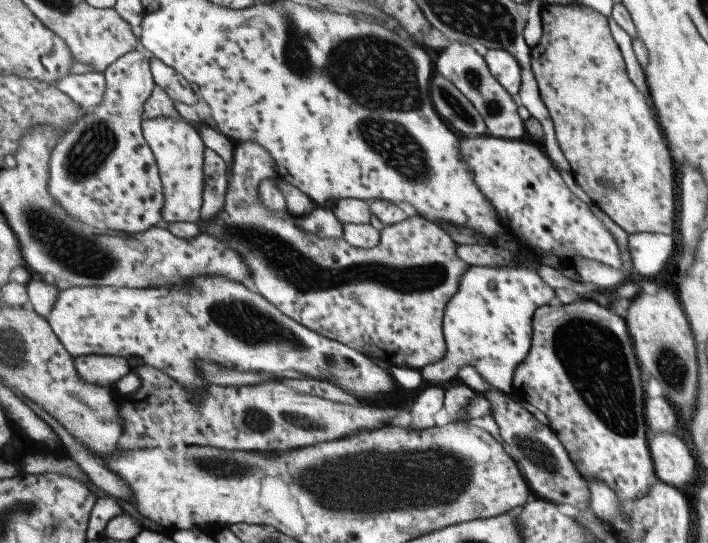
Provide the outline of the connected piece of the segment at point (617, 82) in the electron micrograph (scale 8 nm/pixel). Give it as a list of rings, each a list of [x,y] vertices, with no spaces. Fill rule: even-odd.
[[[579,3],[552,4],[544,5],[542,23],[543,38],[532,48],[533,72],[554,120],[560,147],[572,164],[577,182],[592,202],[628,235],[671,234],[675,212],[671,160],[661,138],[655,110],[643,92],[633,84],[609,19],[603,13]]]

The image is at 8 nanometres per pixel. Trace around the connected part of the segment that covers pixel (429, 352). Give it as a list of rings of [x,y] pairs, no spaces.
[[[254,142],[235,144],[233,150],[233,159],[231,164],[231,176],[228,183],[228,191],[226,192],[225,206],[221,213],[208,223],[201,225],[201,233],[207,233],[217,240],[229,245],[229,248],[234,248],[235,252],[240,253],[244,260],[248,262],[248,266],[252,268],[252,280],[258,292],[266,296],[277,308],[281,309],[286,315],[294,318],[297,322],[304,324],[307,328],[329,337],[330,339],[338,340],[343,344],[353,347],[360,353],[366,354],[369,358],[379,358],[387,362],[389,365],[403,366],[416,368],[421,370],[427,364],[439,362],[445,358],[447,352],[447,341],[444,335],[444,316],[449,302],[452,301],[454,295],[459,292],[461,281],[465,273],[472,267],[468,262],[465,262],[458,255],[458,242],[436,222],[431,222],[423,215],[410,213],[409,218],[403,222],[389,225],[381,230],[382,242],[379,246],[372,249],[364,249],[353,246],[343,236],[341,239],[328,239],[320,237],[318,234],[302,229],[301,219],[292,215],[287,208],[274,213],[269,207],[265,207],[260,199],[260,184],[266,178],[277,176],[276,160],[272,154],[263,146]]]

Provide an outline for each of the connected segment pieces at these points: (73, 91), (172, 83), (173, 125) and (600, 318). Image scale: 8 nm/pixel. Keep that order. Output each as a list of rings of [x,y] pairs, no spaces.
[[[91,72],[82,75],[69,75],[60,80],[57,86],[73,97],[86,110],[99,106],[107,92],[107,79],[103,72]]]
[[[157,57],[150,59],[152,73],[156,83],[177,103],[189,106],[199,102],[199,95],[191,81],[184,82],[183,76],[174,68],[167,66]]]
[[[157,117],[143,121],[142,127],[160,167],[166,198],[163,212],[165,224],[199,222],[204,207],[204,190],[207,188],[206,147],[201,134],[192,123],[181,118]]]
[[[584,297],[569,304],[551,302],[549,305],[542,306],[537,310],[534,316],[533,326],[534,335],[532,349],[528,359],[516,370],[512,392],[524,402],[532,404],[547,415],[547,418],[550,420],[551,428],[564,442],[565,448],[568,448],[577,470],[587,482],[591,479],[592,481],[603,481],[607,483],[616,492],[617,496],[627,504],[648,495],[652,486],[659,482],[659,477],[656,473],[655,462],[652,459],[650,442],[647,442],[647,436],[645,436],[645,430],[647,430],[647,424],[645,424],[646,394],[645,390],[643,390],[643,386],[641,386],[642,370],[639,370],[639,360],[636,355],[635,344],[629,332],[627,320],[621,318],[621,316],[617,316],[609,307],[605,308],[600,306],[597,302],[592,301],[590,298]]]

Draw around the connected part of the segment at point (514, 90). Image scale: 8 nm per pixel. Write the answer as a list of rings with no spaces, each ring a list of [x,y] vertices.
[[[488,49],[484,57],[493,76],[497,77],[513,98],[520,103],[520,88],[524,82],[524,76],[518,58],[509,51],[501,49]]]

